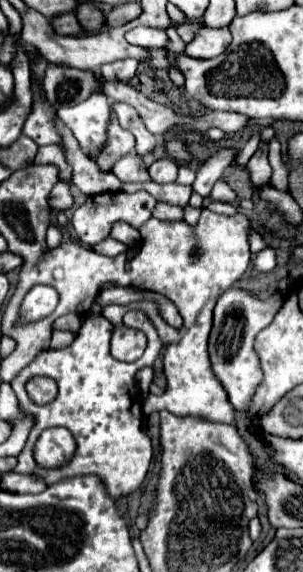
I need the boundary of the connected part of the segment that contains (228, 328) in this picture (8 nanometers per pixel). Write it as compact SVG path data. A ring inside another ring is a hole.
M232 287L220 295L220 299L214 307L214 327L212 327L210 339L208 339L212 373L222 383L224 391L228 393L230 403L238 411L248 409L248 403L250 403L258 383L262 381L258 355L254 351L254 339L266 325L270 325L270 321L274 319L274 315L280 311L282 305L284 305L282 295L274 295L266 301L262 301L248 289Z

